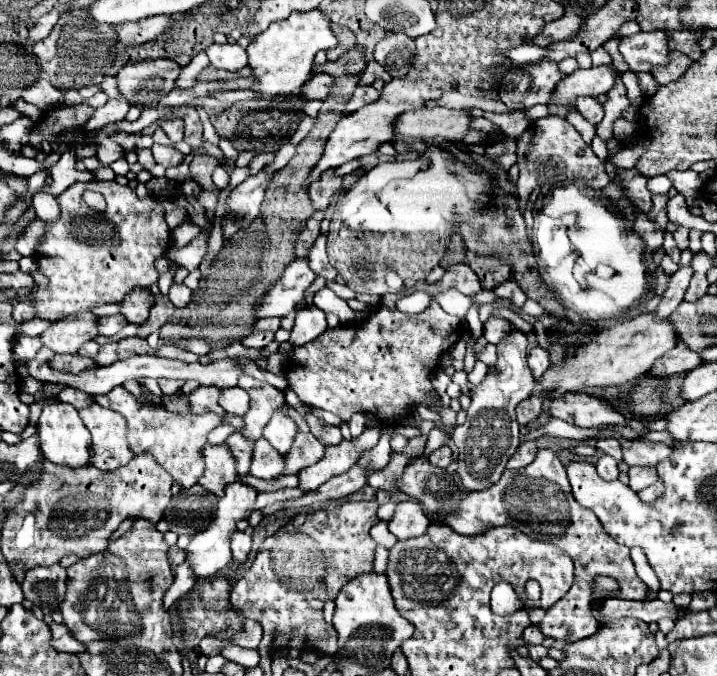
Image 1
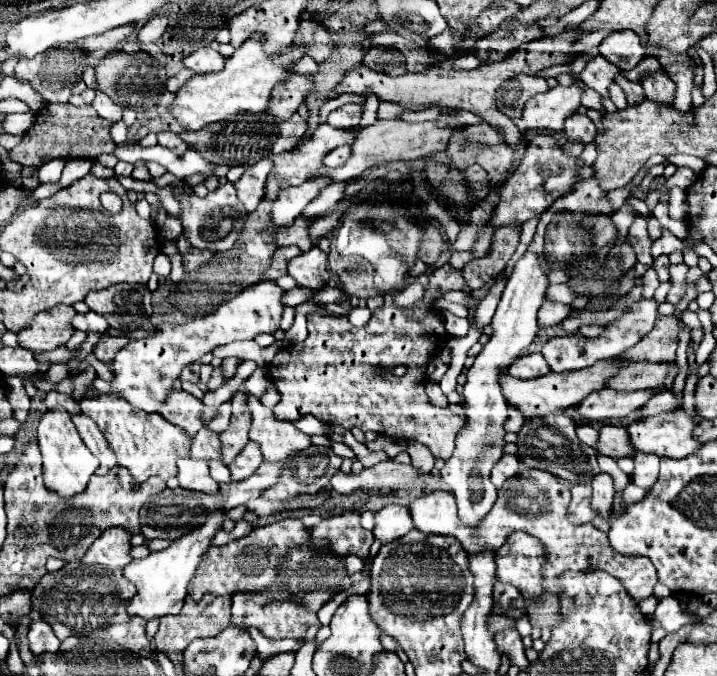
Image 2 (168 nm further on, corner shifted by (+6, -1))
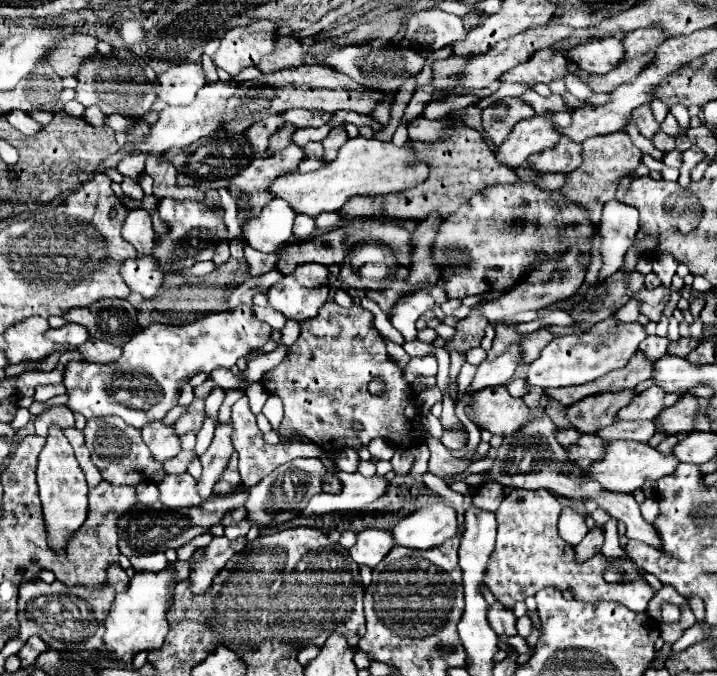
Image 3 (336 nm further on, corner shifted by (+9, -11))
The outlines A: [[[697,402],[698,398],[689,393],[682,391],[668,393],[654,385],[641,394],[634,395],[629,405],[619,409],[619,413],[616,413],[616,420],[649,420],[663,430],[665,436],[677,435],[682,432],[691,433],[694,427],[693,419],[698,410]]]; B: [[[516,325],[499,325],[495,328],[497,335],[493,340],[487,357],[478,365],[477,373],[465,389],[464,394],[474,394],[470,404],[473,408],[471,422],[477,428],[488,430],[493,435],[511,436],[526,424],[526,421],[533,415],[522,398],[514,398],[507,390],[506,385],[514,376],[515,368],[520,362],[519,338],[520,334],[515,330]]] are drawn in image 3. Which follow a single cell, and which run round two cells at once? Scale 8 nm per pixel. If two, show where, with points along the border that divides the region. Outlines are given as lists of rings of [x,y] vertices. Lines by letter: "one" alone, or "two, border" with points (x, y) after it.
A: two, border (685, 395), (669, 407), (663, 409), (651, 420)
B: two, border (505, 386), (491, 385), (479, 389), (475, 393)

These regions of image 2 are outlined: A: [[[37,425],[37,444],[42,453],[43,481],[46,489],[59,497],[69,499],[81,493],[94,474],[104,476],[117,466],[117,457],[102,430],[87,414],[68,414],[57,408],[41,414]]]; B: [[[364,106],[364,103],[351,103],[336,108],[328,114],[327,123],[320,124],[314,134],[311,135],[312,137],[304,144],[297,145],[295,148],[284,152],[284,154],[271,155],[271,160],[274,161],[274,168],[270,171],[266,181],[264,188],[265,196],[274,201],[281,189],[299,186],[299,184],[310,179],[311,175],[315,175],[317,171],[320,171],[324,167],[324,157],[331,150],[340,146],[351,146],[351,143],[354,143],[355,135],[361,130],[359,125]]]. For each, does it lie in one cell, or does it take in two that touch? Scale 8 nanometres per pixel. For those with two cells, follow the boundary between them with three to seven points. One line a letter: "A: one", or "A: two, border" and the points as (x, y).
A: two, border (71, 416), (71, 422), (78, 436), (98, 460), (94, 470), (95, 473)
B: two, border (326, 123), (339, 128), (358, 127)

